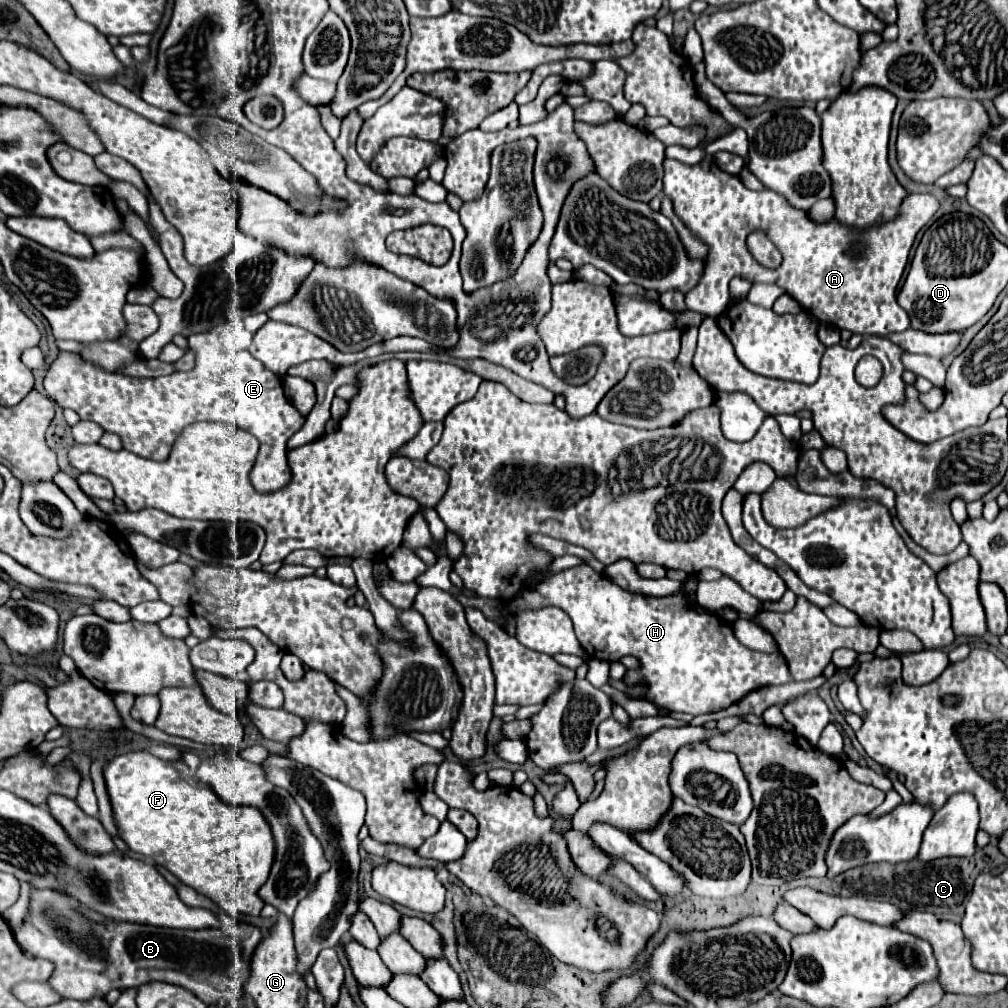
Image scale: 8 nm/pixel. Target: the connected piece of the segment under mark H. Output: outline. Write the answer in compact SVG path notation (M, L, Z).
M577 565L541 583L527 583L527 587L509 601L509 609L525 611L551 605L563 609L571 617L575 635L589 657L605 661L619 661L623 655L637 657L641 669L627 670L624 683L647 687L643 699L667 711L691 715L715 713L741 701L755 689L791 683L793 677L779 651L753 651L739 643L733 625L725 619L695 609L693 595L697 593L697 585L699 579L693 577L683 581L683 593L649 597L629 593L589 565Z

